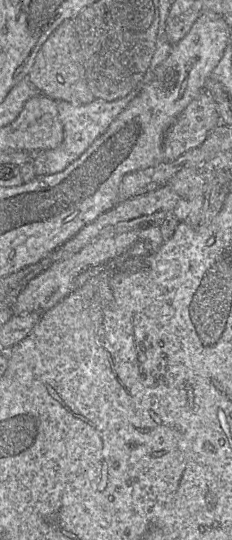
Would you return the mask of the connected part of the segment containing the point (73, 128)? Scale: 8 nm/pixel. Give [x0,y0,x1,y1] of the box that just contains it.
[46,22,173,174]

